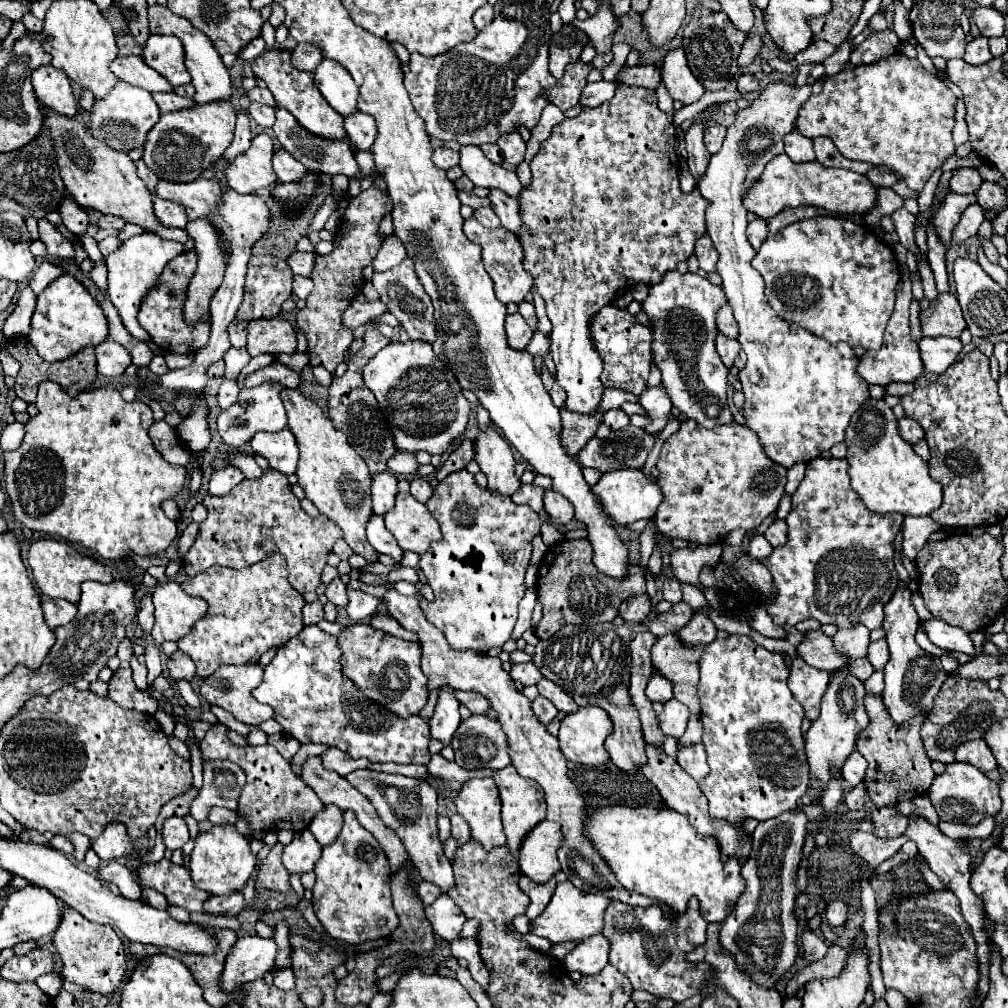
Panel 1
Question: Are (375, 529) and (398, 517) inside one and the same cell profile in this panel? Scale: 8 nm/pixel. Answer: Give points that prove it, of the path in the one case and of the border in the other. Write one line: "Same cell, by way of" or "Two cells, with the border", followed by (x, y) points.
Two cells, with the border (384, 516), (386, 529), (392, 533), (400, 549), (403, 549), (403, 551)

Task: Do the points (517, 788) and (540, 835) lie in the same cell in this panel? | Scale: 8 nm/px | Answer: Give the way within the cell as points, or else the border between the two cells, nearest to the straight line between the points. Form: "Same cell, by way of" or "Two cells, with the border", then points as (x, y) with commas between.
Two cells, with the border (517, 856), (517, 848), (520, 848), (525, 834), (528, 834), (528, 831), (533, 829), (533, 826), (546, 819)

